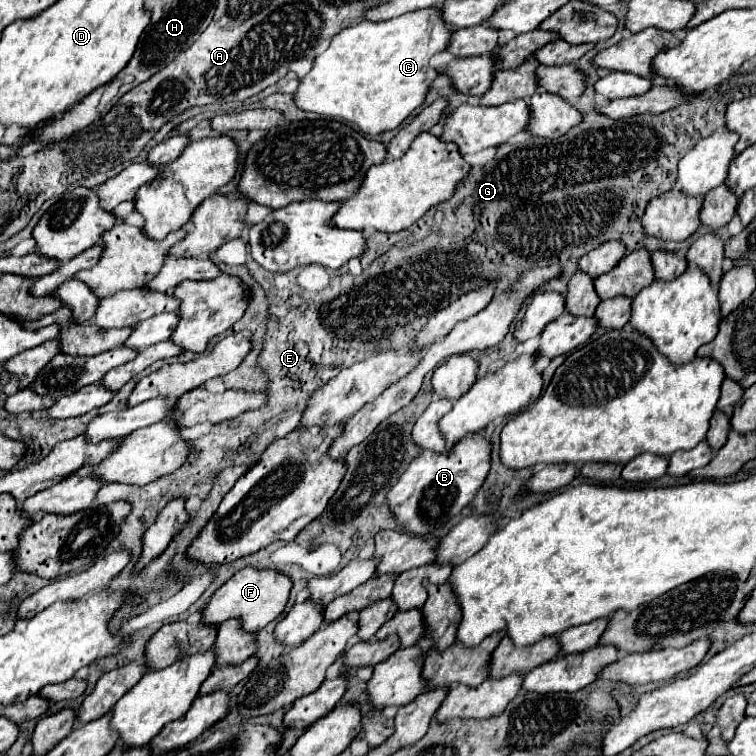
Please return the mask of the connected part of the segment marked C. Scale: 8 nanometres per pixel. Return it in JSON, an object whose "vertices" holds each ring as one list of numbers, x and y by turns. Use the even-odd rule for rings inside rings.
{"vertices":[[437,7,411,11,387,21,361,21,353,27,347,27,331,39,329,47,323,53,317,55,313,69,301,79,301,85,295,93,295,103,303,111,351,121,359,125,367,135,395,129,423,105,431,83,439,75,437,69,429,67,429,59,449,47,451,33,453,29,443,21,443,11]]}

